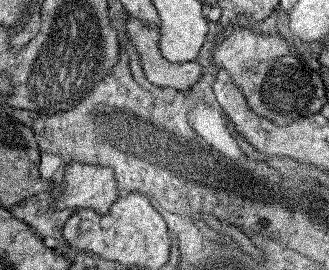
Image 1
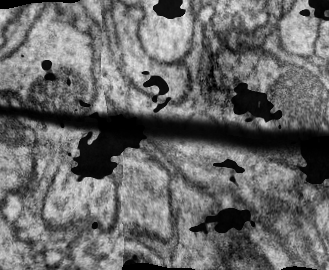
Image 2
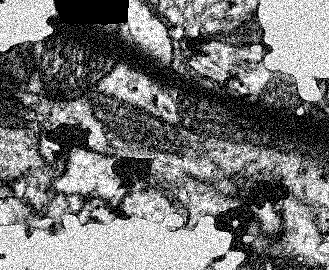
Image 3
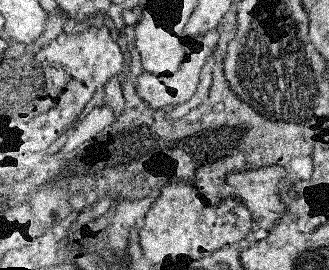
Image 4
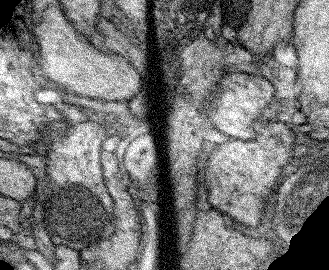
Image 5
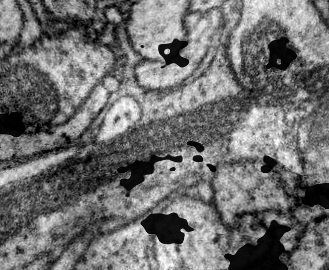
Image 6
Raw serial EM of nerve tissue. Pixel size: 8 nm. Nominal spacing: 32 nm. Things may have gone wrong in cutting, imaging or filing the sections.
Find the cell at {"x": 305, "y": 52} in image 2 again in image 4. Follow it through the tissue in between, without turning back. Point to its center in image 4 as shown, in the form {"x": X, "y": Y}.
{"x": 24, "y": 21}

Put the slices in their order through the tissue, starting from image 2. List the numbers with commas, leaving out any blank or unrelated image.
2, 5, 6, 3, 1, 4

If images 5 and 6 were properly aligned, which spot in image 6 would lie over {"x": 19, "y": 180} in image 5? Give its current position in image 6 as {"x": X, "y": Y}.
{"x": 8, "y": 26}

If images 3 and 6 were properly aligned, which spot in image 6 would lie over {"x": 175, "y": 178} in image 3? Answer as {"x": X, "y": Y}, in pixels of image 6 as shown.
{"x": 168, "y": 176}

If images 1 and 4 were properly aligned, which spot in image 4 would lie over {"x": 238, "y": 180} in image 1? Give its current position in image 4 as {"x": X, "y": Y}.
{"x": 72, "y": 166}

